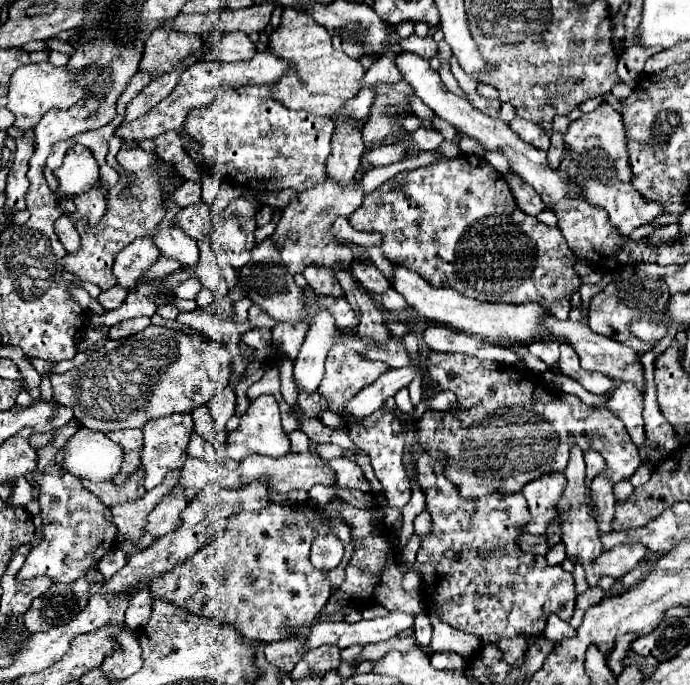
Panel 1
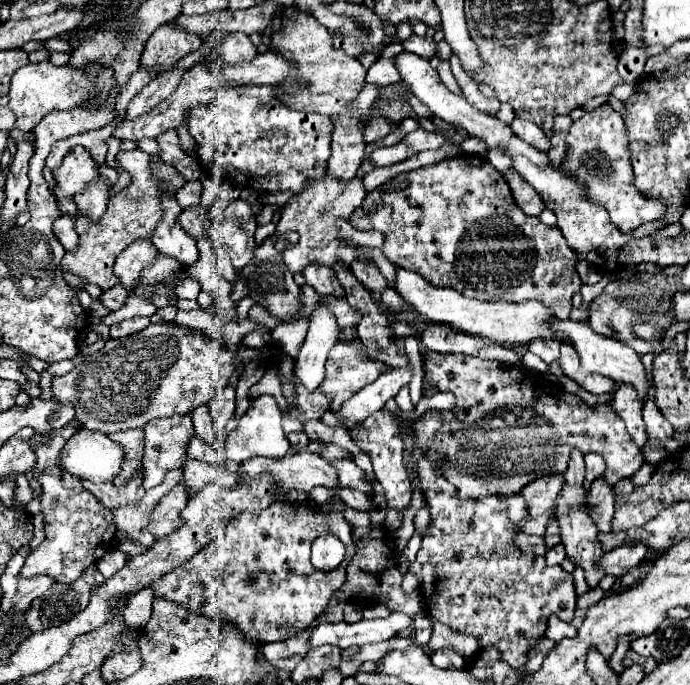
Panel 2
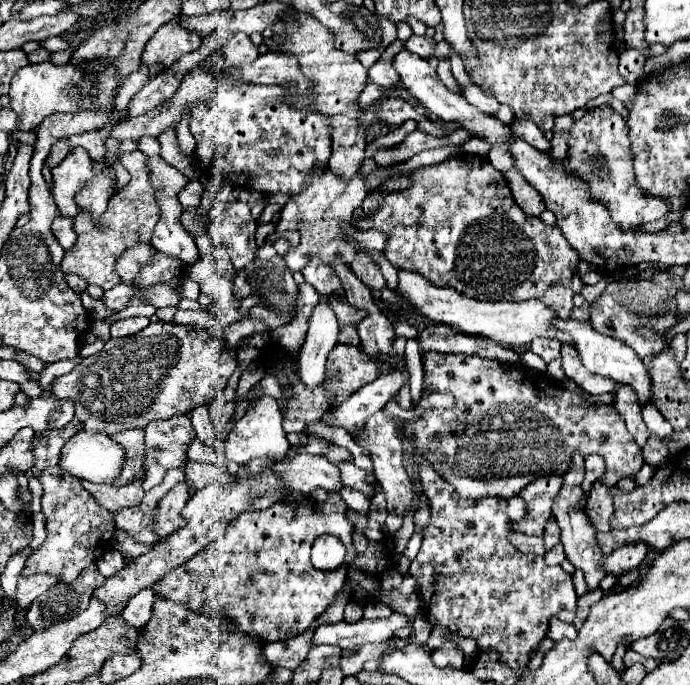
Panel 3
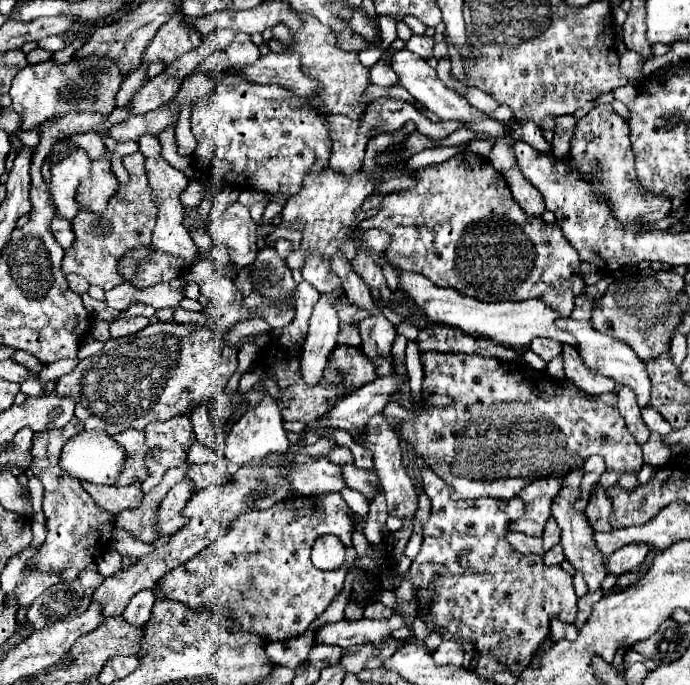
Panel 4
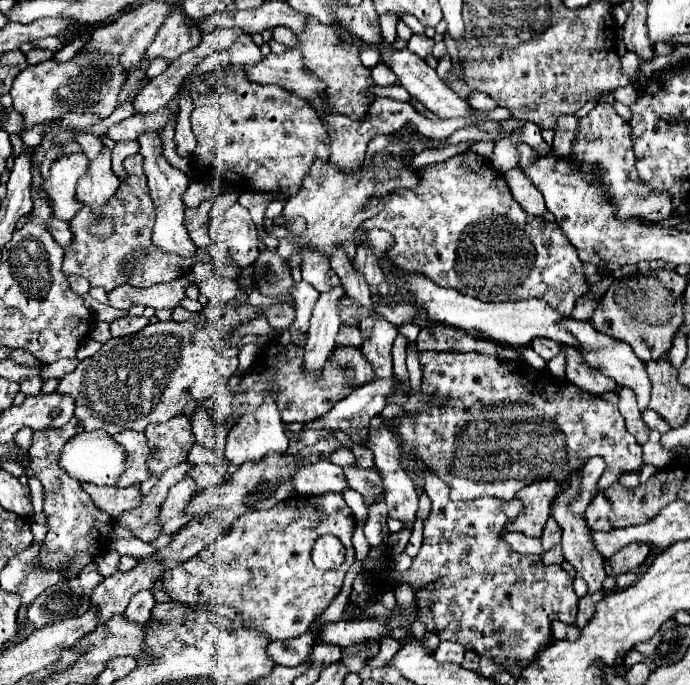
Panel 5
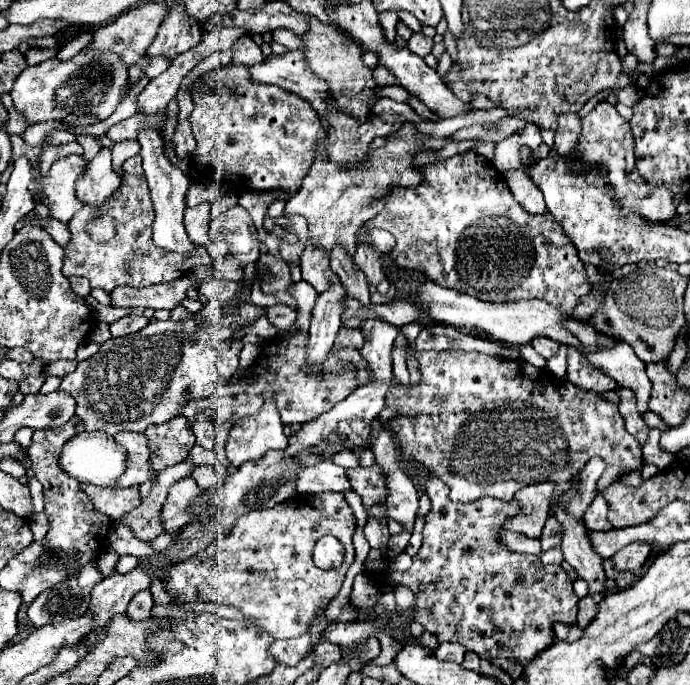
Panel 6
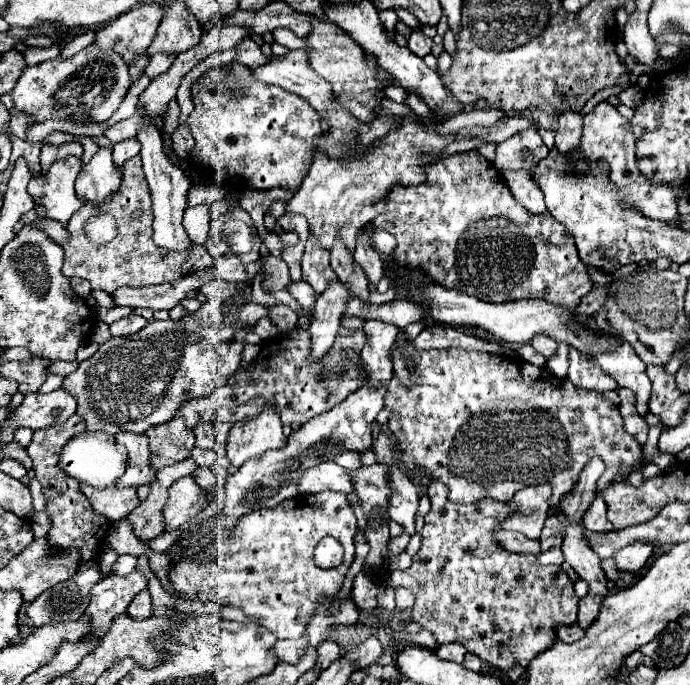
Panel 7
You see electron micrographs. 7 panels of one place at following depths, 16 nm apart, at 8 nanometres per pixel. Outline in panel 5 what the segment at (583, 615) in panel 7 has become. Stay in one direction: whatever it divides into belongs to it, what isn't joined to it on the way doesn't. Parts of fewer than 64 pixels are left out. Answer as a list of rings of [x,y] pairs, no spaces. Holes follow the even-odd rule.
[[[594,592],[594,594],[586,594],[584,598],[578,600],[578,618],[576,618],[576,626],[582,628],[588,620],[588,616],[592,616],[592,608],[594,604],[602,598],[604,594],[602,592]]]

